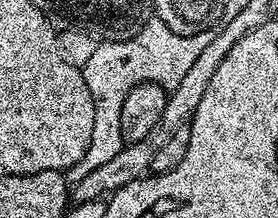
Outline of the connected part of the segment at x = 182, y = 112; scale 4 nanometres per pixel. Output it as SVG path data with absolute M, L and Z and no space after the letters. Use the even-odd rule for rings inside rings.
M180 87L167 93L167 102L164 107L164 114L161 115L160 124L147 138L141 139L140 142L124 144L123 149L119 150L109 163L102 164L97 171L85 175L81 182L73 185L73 197L76 202L101 201L110 198L111 194L121 187L125 187L134 181L140 181L151 173L153 155L157 155L157 151L161 151L161 146L173 136L174 132L183 129L190 122L197 111L197 106L201 103L202 88L187 88Z

